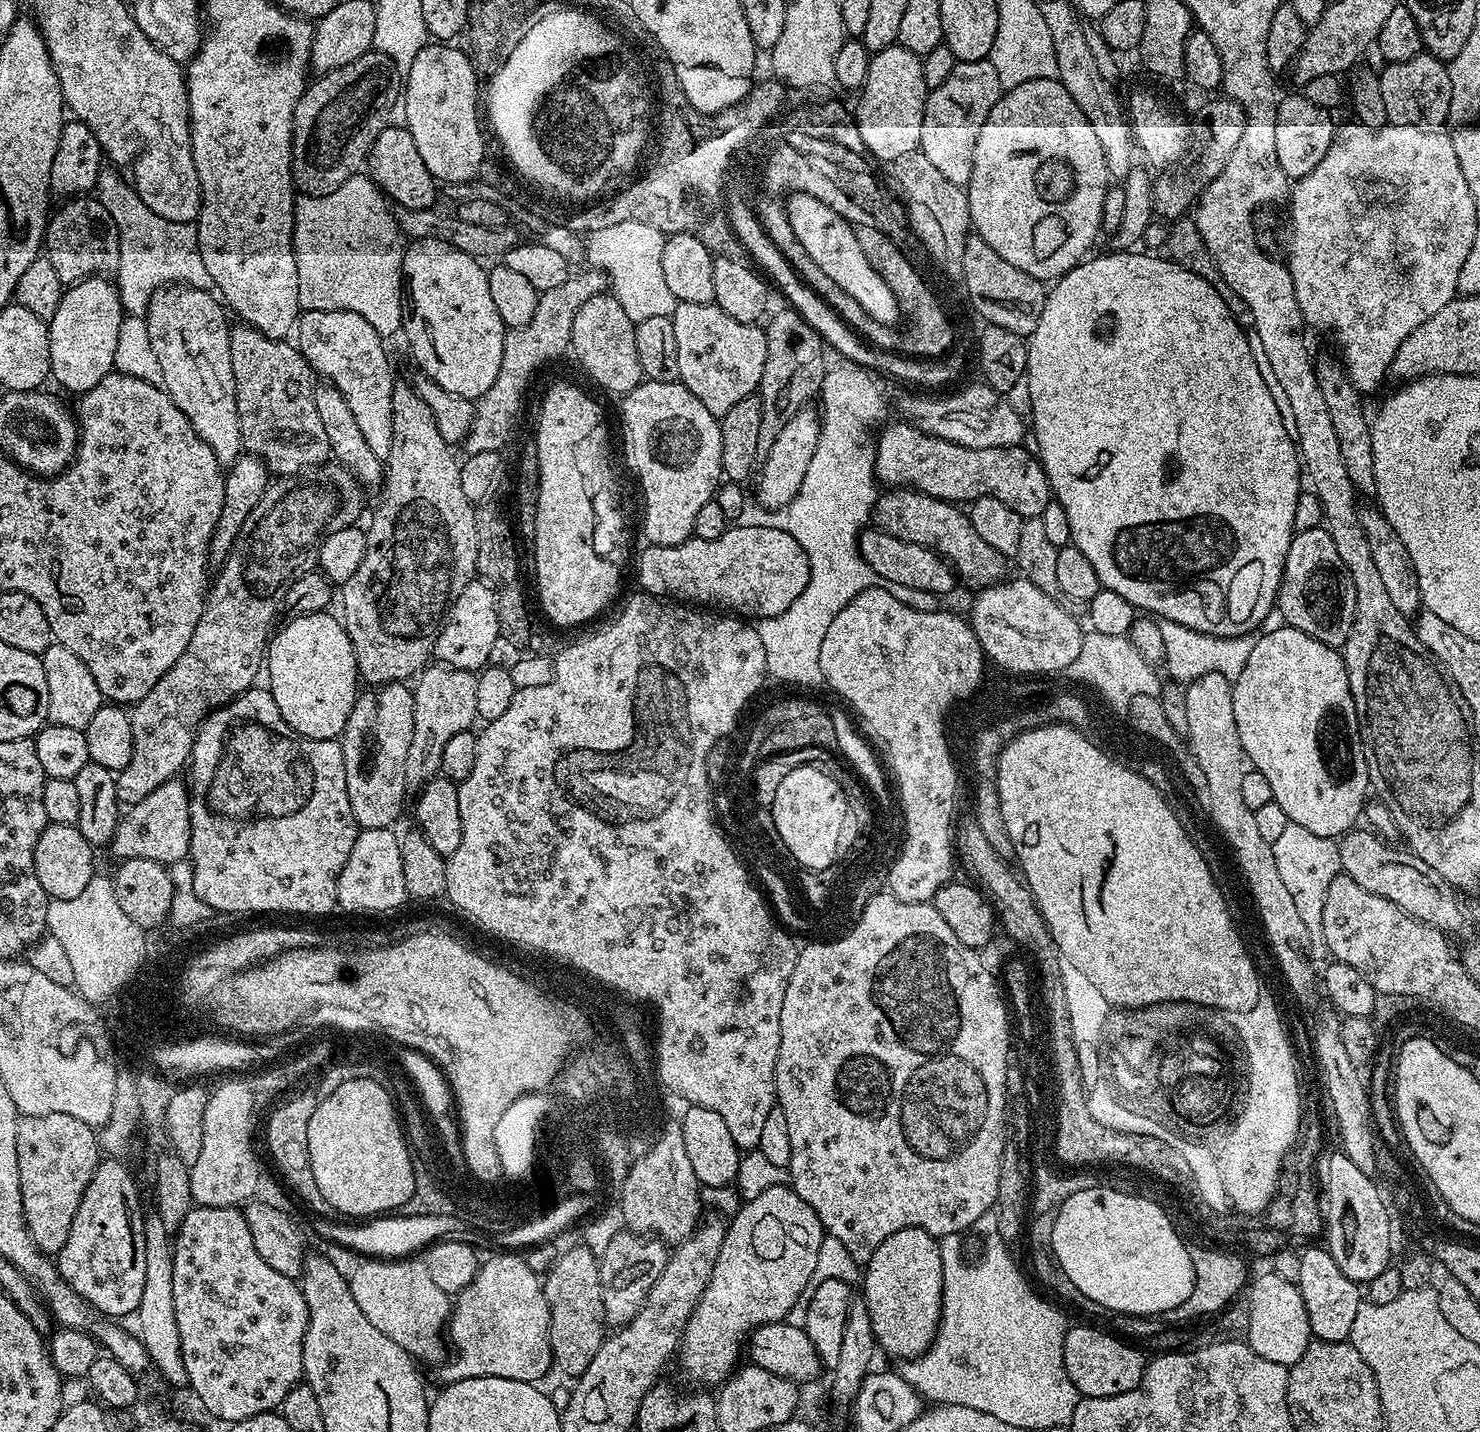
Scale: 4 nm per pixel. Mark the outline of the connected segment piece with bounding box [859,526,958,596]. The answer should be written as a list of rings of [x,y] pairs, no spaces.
[[[875,526],[865,527],[859,541],[862,558],[885,585],[895,586],[897,589],[917,588],[920,592],[933,592],[936,596],[944,596],[958,588],[958,577],[952,565],[926,546],[902,542],[902,538],[894,538]]]

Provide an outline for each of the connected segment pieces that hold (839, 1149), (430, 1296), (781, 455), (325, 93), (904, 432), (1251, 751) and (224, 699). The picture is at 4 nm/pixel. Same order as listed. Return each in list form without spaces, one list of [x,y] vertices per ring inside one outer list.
[[[881,890],[869,898],[856,924],[844,936],[833,939],[831,942],[817,943],[808,944],[805,948],[803,945],[797,951],[794,974],[790,974],[790,982],[786,986],[786,998],[782,998],[780,1045],[778,1046],[778,1062],[776,1063],[776,1103],[782,1110],[782,1114],[786,1114],[786,1123],[790,1130],[790,1162],[787,1166],[787,1171],[790,1173],[790,1187],[796,1191],[798,1198],[802,1198],[802,1202],[806,1202],[806,1206],[810,1206],[810,1210],[814,1210],[814,1214],[818,1214],[825,1233],[831,1239],[833,1236],[848,1251],[848,1256],[854,1263],[864,1266],[874,1254],[874,1250],[878,1250],[878,1246],[882,1246],[882,1242],[886,1242],[886,1238],[890,1238],[890,1234],[898,1234],[898,1230],[921,1228],[937,1238],[960,1236],[971,1224],[977,1223],[976,1225],[979,1225],[995,1209],[998,1198],[999,1167],[1002,1166],[1003,1148],[1006,1143],[1004,1107],[1008,1104],[1008,1047],[1012,1044],[1012,1038],[1014,1040],[1014,1032],[1011,1027],[1008,1029],[1008,1022],[1010,1026],[1010,1008],[1006,1003],[1005,993],[1002,991],[997,977],[996,980],[992,977],[991,970],[984,965],[984,960],[980,957],[983,955],[977,949],[962,946],[962,942],[958,942],[954,930],[950,930],[948,923],[942,919],[942,914],[938,914],[935,903],[902,902],[891,892]]]
[[[368,1258],[363,1262],[365,1264],[350,1272],[348,1282],[362,1314],[417,1361],[439,1365],[446,1356],[446,1325],[453,1301],[434,1284],[425,1261],[420,1258]]]
[[[805,406],[788,418],[782,430],[779,430],[774,446],[770,447],[768,456],[763,457],[758,468],[760,485],[756,488],[756,496],[762,507],[784,510],[796,497],[798,486],[802,486],[802,478],[806,478],[810,458],[814,458],[814,450],[818,446],[821,419],[821,413],[817,409],[815,412],[812,406]]]
[[[370,51],[346,66],[317,75],[305,88],[302,98],[294,106],[292,119],[292,178],[301,193],[310,196],[325,196],[342,182],[357,175],[365,167],[368,151],[374,146],[378,134],[389,127],[394,102],[402,96],[402,76],[393,62],[384,53]]]
[[[903,422],[904,424],[892,424],[885,430],[881,436],[876,440],[876,478],[881,485],[884,486],[911,486],[917,492],[925,492],[928,496],[933,496],[939,500],[946,500],[949,502],[971,502],[982,498],[983,496],[993,496],[1002,502],[1006,502],[1006,506],[1010,506],[1010,510],[1014,510],[1019,516],[1025,518],[1040,518],[1043,511],[1046,510],[1048,503],[1054,500],[1052,494],[1052,487],[1048,485],[1048,479],[1044,473],[1044,468],[1040,464],[1039,459],[1031,451],[1024,456],[974,456],[974,449],[967,446],[960,446],[954,442],[944,441],[942,438],[932,437],[928,433],[917,427],[911,422]]]
[[[1287,626],[1279,627],[1257,639],[1254,650],[1250,650],[1250,659],[1246,662],[1246,666],[1242,666],[1242,674],[1238,674],[1238,678],[1232,685],[1234,722],[1238,722],[1238,738],[1242,742],[1242,750],[1247,763],[1270,781],[1272,799],[1278,806],[1282,806],[1282,810],[1286,810],[1291,823],[1306,826],[1306,830],[1310,830],[1310,834],[1339,838],[1345,832],[1351,832],[1353,828],[1357,827],[1366,807],[1366,801],[1369,799],[1367,796],[1370,796],[1368,763],[1362,750],[1360,723],[1358,714],[1354,710],[1354,698],[1350,694],[1350,682],[1346,674],[1344,658],[1337,649],[1330,647],[1329,644],[1318,642],[1318,638],[1310,638],[1310,634],[1306,634],[1302,630]]]
[[[325,462],[311,469],[307,474],[281,476],[269,483],[268,489],[262,494],[262,502],[258,502],[258,506],[254,506],[254,510],[250,510],[250,518],[246,518],[246,522],[242,522],[242,530],[238,530],[238,538],[234,538],[234,546],[230,550],[230,554],[225,556],[223,564],[219,565],[217,572],[220,573],[217,576],[215,573],[214,579],[211,581],[204,597],[204,609],[198,618],[198,626],[194,626],[194,635],[190,637],[186,650],[182,650],[182,658],[178,658],[178,662],[174,662],[174,666],[170,666],[170,670],[166,670],[166,674],[162,674],[162,678],[158,678],[154,690],[150,690],[150,694],[146,694],[146,698],[142,698],[137,704],[131,705],[130,715],[132,718],[132,729],[134,730],[134,754],[130,754],[130,763],[116,776],[116,787],[118,788],[118,798],[121,805],[131,806],[142,802],[142,798],[146,798],[146,794],[150,794],[153,790],[158,790],[158,786],[162,786],[162,782],[173,779],[179,773],[176,771],[180,767],[181,771],[189,763],[192,753],[192,742],[196,737],[196,731],[200,728],[200,723],[206,719],[208,713],[213,708],[228,703],[233,696],[239,696],[241,692],[248,691],[249,688],[257,683],[256,675],[259,672],[261,675],[262,669],[266,664],[266,645],[270,639],[270,632],[267,632],[267,628],[271,626],[272,619],[276,616],[276,611],[281,611],[290,586],[294,586],[294,582],[298,582],[298,578],[302,578],[302,574],[313,571],[319,565],[320,551],[330,534],[334,534],[343,528],[353,527],[359,521],[356,519],[359,518],[360,511],[364,508],[364,496],[366,496],[366,492],[365,489],[360,487],[360,483],[342,465],[335,462]]]

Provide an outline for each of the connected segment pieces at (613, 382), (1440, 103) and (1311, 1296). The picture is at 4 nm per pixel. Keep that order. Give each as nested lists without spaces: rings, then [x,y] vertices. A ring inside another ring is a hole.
[[[605,294],[590,298],[582,310],[574,314],[574,342],[579,349],[583,375],[597,384],[597,389],[609,394],[634,390],[644,380],[642,362],[638,362],[638,345],[634,343],[636,326],[615,296]]]
[[[1421,54],[1406,62],[1385,63],[1379,73],[1382,98],[1389,124],[1418,126],[1440,130],[1448,124],[1450,114],[1450,74],[1445,61],[1437,56]]]
[[[1327,1247],[1303,1249],[1300,1261],[1302,1274],[1298,1274],[1298,1287],[1306,1306],[1306,1314],[1310,1318],[1313,1337],[1326,1342],[1347,1340],[1350,1326],[1354,1326],[1354,1314],[1358,1314],[1358,1306],[1362,1302],[1361,1285],[1346,1278],[1346,1274],[1338,1270],[1338,1262],[1334,1262]]]

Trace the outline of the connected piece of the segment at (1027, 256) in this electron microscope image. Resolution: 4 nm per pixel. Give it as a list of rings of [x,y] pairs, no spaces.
[[[1055,79],[1022,82],[1022,86],[1014,86],[1001,95],[982,126],[982,134],[978,134],[974,174],[970,174],[966,191],[975,235],[986,238],[1010,266],[1052,282],[1093,251],[1092,243],[1102,232],[1102,206],[1109,187],[1108,167],[1098,137],[1077,103]]]

